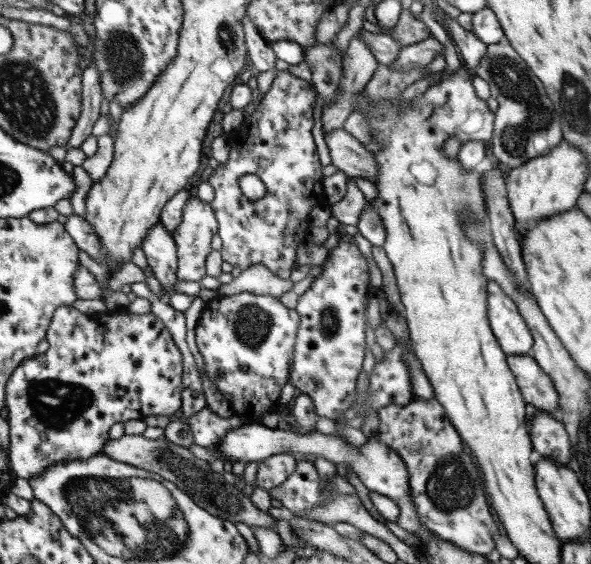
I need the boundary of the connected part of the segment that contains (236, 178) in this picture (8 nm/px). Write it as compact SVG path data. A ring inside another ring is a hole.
M288 70L277 71L271 88L248 118L247 133L241 133L239 144L231 144L227 162L206 173L205 178L215 191L211 204L218 216L222 259L232 266L244 270L251 265L263 263L278 277L290 279L291 271L297 267L297 249L311 237L312 212L320 205L329 205L326 177L323 175L323 165L313 137L315 97L318 96L311 82L291 75ZM245 174L258 175L265 183L267 193L263 199L252 200L243 193L240 177Z

